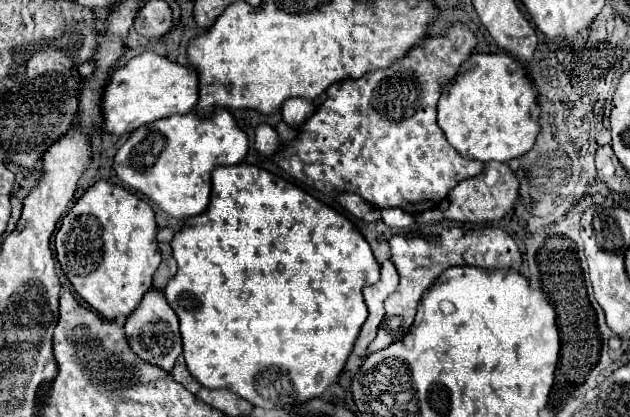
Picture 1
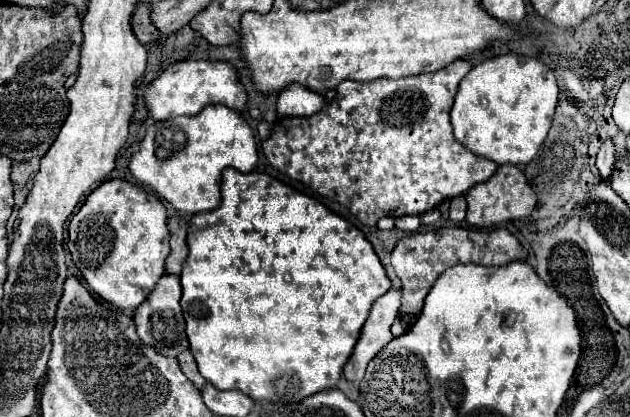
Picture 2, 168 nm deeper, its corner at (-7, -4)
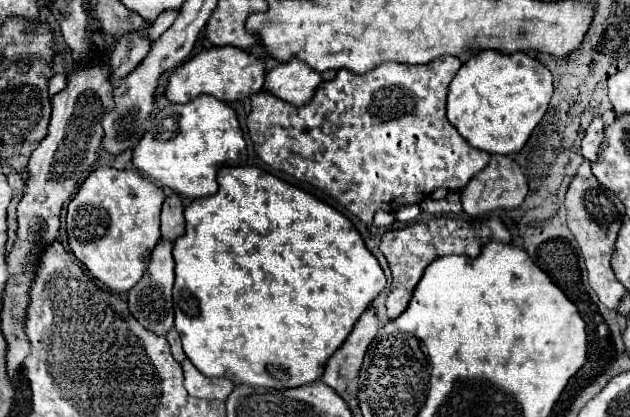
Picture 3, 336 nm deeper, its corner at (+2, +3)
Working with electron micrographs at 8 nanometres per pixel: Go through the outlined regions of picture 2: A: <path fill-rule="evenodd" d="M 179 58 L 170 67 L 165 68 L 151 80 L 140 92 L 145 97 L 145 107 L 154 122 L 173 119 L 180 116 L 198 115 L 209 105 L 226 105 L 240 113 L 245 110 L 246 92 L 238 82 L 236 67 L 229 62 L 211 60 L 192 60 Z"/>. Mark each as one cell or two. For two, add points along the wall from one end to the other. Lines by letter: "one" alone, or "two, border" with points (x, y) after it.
A: one

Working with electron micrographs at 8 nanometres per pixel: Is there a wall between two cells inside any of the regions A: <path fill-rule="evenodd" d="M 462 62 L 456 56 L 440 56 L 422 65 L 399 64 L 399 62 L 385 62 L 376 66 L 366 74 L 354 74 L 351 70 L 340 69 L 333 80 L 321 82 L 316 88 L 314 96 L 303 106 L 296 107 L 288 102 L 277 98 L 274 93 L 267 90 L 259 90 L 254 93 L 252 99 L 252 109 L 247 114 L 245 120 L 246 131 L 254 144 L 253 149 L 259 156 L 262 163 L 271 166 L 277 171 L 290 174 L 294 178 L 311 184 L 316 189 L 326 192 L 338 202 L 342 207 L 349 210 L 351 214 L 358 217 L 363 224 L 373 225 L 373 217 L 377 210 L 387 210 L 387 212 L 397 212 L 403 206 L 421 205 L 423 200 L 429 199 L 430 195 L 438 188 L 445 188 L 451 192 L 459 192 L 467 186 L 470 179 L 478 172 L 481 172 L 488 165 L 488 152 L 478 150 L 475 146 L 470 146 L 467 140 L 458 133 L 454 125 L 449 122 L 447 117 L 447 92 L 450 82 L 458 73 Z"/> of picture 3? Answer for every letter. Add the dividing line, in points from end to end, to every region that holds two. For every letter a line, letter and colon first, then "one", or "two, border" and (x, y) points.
A: one

